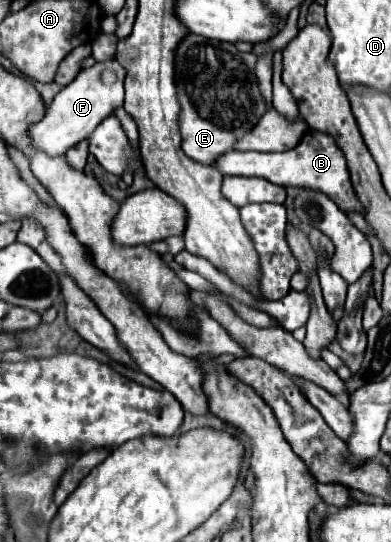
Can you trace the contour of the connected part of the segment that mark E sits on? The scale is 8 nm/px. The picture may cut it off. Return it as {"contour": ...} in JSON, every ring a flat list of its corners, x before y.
{"contour":[[188,33,178,45,174,61,180,103,178,125,184,153,198,163,212,163,230,151,236,139,246,135,266,113,266,103,262,101,254,75,256,55,240,53,232,43]]}

